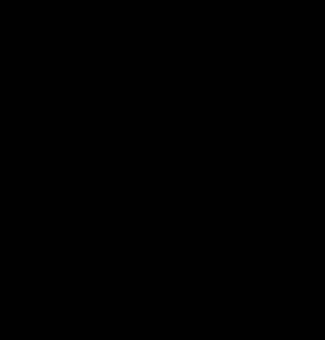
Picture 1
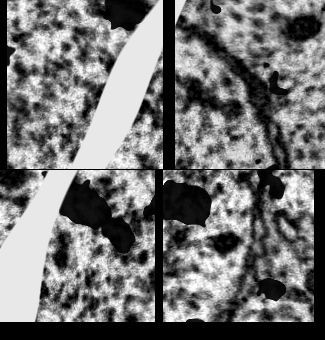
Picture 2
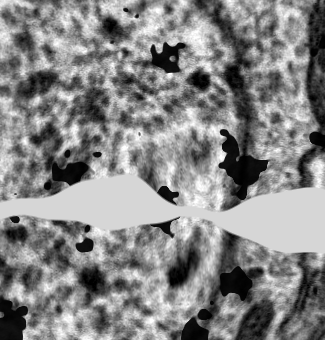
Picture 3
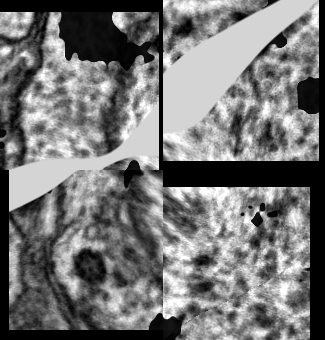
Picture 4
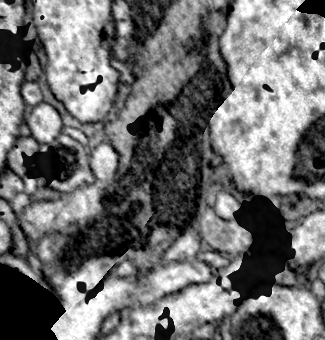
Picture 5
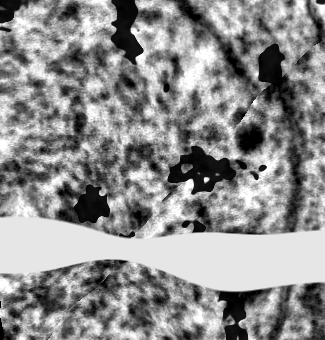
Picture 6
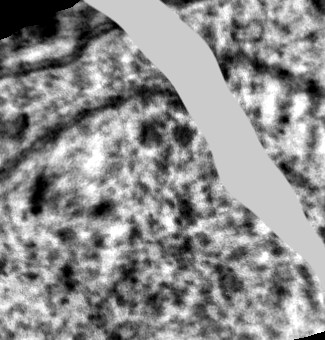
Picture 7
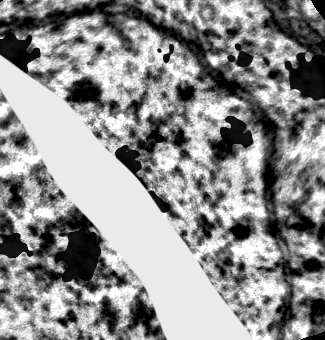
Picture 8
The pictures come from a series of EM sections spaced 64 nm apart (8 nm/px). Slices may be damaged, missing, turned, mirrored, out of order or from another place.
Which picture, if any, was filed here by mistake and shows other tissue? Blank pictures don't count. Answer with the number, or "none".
5

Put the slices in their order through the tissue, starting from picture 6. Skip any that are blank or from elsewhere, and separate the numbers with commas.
6, 7, 3, 8, 4, 2

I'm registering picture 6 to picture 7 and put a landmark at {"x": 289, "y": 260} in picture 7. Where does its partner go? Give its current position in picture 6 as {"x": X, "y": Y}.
{"x": 51, "y": 87}

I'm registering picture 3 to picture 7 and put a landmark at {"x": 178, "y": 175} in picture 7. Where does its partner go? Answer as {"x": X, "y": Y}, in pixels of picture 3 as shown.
{"x": 163, "y": 86}

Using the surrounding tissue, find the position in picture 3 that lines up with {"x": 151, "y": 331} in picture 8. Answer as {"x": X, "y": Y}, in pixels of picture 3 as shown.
{"x": 91, "y": 304}

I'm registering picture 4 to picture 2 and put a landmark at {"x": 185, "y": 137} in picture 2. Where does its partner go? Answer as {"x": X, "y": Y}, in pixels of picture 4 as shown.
{"x": 231, "y": 117}

